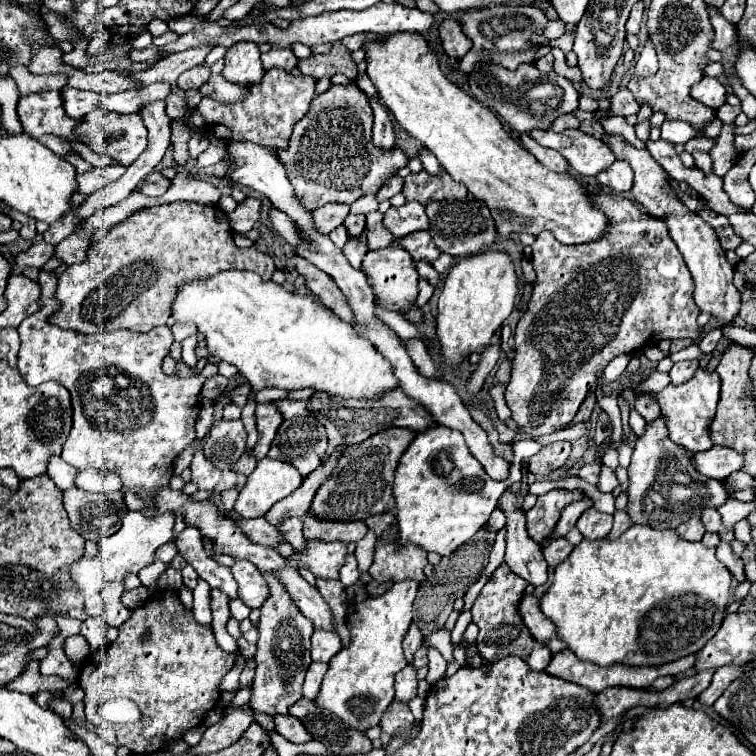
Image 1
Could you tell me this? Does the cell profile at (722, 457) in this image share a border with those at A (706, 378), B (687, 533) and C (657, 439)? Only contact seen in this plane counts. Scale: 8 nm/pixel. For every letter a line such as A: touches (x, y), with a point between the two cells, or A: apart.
A: touches (705, 450)
B: apart
C: touches (705, 475)

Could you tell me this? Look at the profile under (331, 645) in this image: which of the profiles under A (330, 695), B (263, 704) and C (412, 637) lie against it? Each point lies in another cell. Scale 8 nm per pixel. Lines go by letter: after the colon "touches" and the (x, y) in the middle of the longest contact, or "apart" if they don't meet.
A: touches (335, 655)
B: touches (310, 645)
C: apart

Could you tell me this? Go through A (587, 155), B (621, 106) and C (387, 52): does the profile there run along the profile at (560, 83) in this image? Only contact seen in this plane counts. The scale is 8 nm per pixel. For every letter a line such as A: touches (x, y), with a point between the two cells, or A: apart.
A: touches (535, 128)
B: apart
C: touches (488, 108)

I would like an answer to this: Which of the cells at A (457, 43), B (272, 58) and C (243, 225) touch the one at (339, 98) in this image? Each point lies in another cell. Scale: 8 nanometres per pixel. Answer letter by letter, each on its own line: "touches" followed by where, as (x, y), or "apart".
A: apart
B: apart
C: apart

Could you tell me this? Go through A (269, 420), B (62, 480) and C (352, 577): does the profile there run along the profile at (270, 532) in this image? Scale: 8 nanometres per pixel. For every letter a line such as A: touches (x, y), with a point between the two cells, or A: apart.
A: apart
B: apart
C: apart

